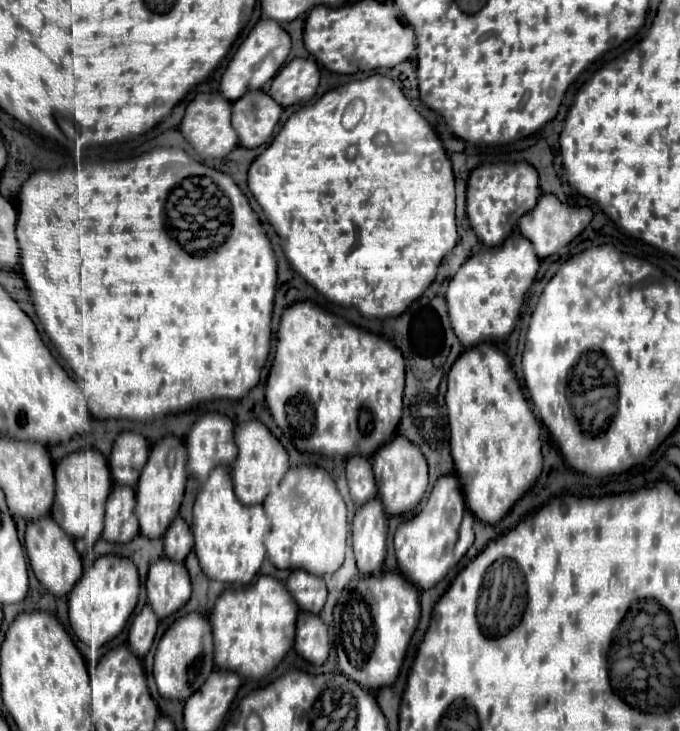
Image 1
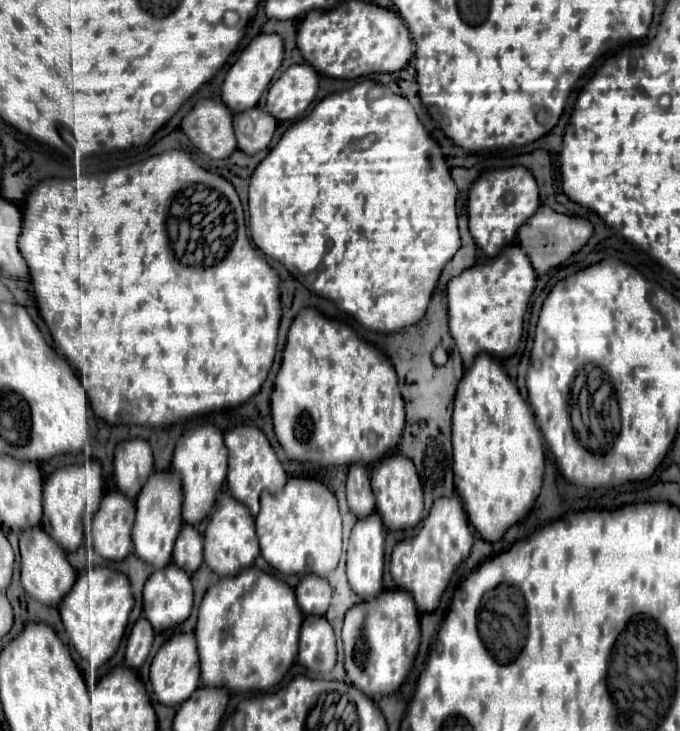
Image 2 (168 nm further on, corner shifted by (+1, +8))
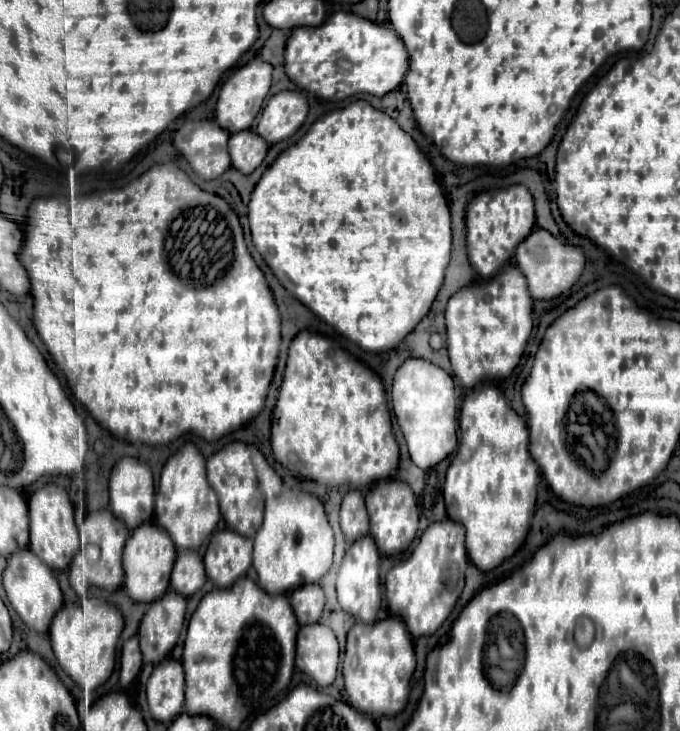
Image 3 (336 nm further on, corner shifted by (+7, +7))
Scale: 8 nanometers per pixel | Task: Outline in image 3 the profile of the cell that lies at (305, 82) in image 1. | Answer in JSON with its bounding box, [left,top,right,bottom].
[257,91,307,145]

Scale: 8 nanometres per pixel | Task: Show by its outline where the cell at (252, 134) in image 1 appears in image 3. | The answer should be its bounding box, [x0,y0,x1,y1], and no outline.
[229,131,267,175]

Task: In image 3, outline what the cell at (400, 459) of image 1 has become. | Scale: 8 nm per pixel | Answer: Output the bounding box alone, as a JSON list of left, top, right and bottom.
[365,479,419,557]

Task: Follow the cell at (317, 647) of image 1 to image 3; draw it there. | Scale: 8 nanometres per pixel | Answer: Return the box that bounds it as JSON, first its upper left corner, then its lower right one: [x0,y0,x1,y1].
[295,623,339,687]

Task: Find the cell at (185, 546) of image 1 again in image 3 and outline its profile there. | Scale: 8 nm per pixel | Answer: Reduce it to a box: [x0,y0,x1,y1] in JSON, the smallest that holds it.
[171,553,205,597]

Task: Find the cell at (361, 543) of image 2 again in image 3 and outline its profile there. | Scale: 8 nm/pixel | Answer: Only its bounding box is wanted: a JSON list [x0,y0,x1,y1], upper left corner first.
[337,537,381,623]

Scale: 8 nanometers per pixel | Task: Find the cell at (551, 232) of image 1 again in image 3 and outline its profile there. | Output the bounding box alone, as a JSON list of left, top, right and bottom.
[515,229,585,301]

